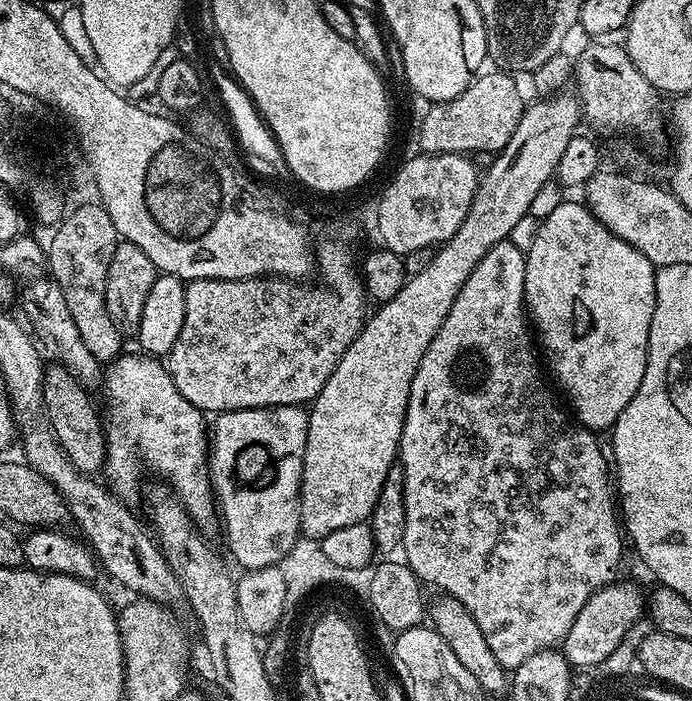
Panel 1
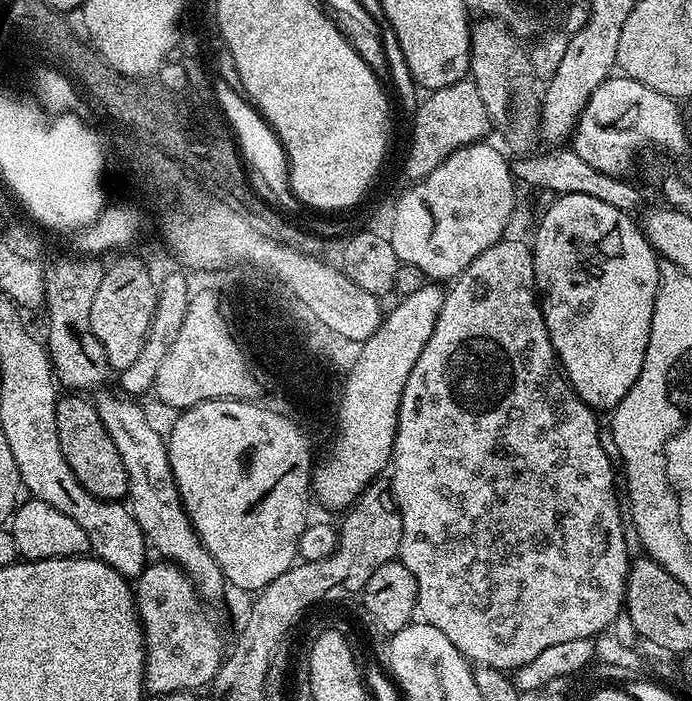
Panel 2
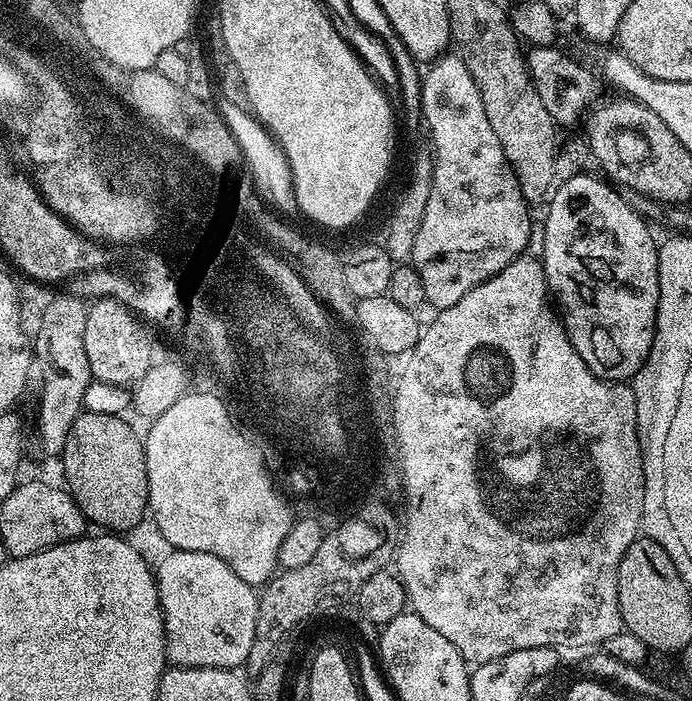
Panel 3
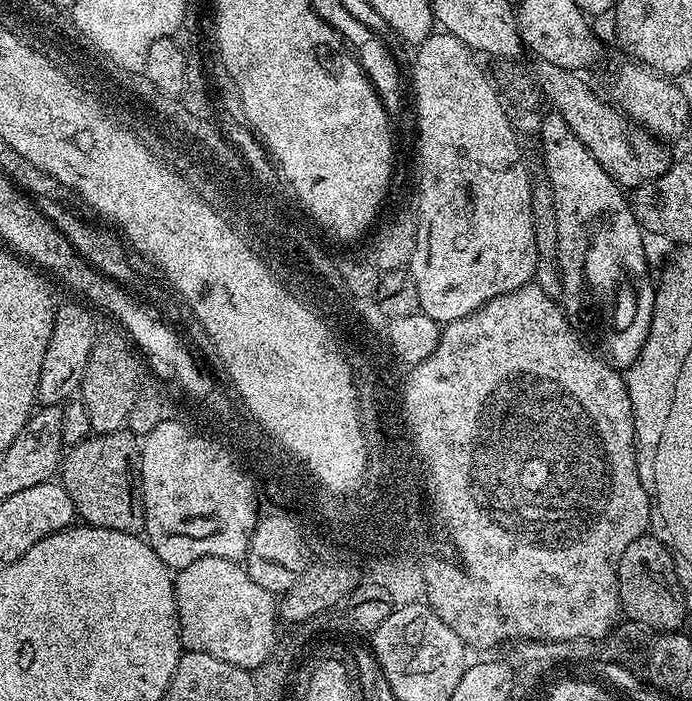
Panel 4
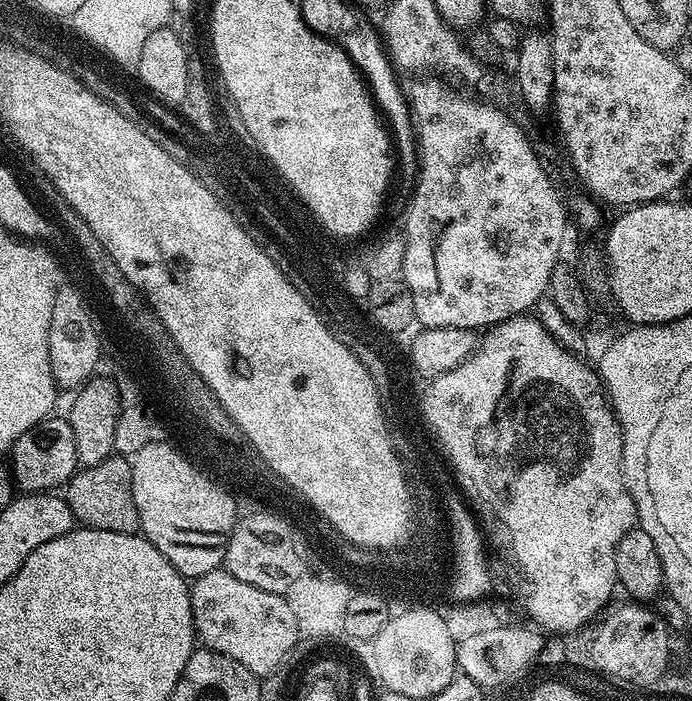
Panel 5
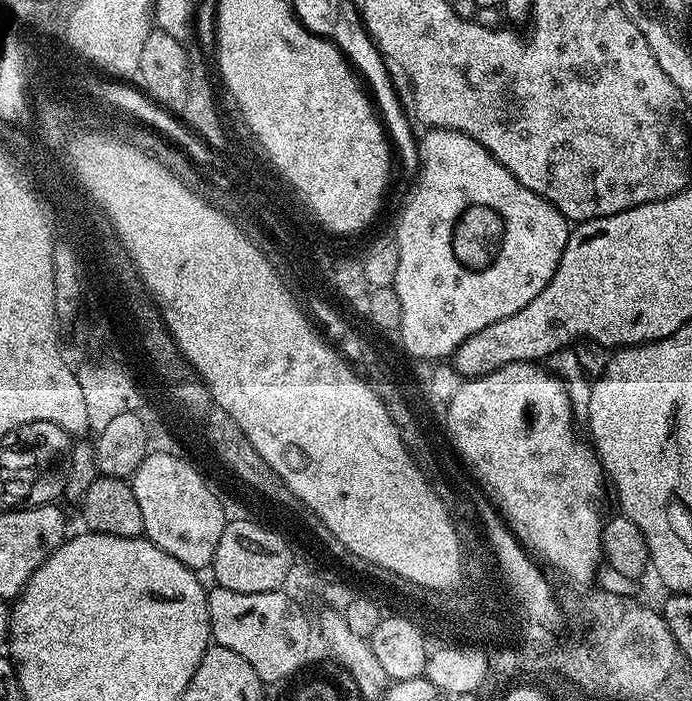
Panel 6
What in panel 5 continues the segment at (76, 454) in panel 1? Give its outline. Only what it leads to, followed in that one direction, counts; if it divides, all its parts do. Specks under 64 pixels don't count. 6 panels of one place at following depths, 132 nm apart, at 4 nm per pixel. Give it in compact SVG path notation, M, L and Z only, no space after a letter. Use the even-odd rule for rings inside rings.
M119 454L107 456L98 466L81 467L66 485L66 499L73 517L85 528L140 532L140 515L132 493L132 466Z

